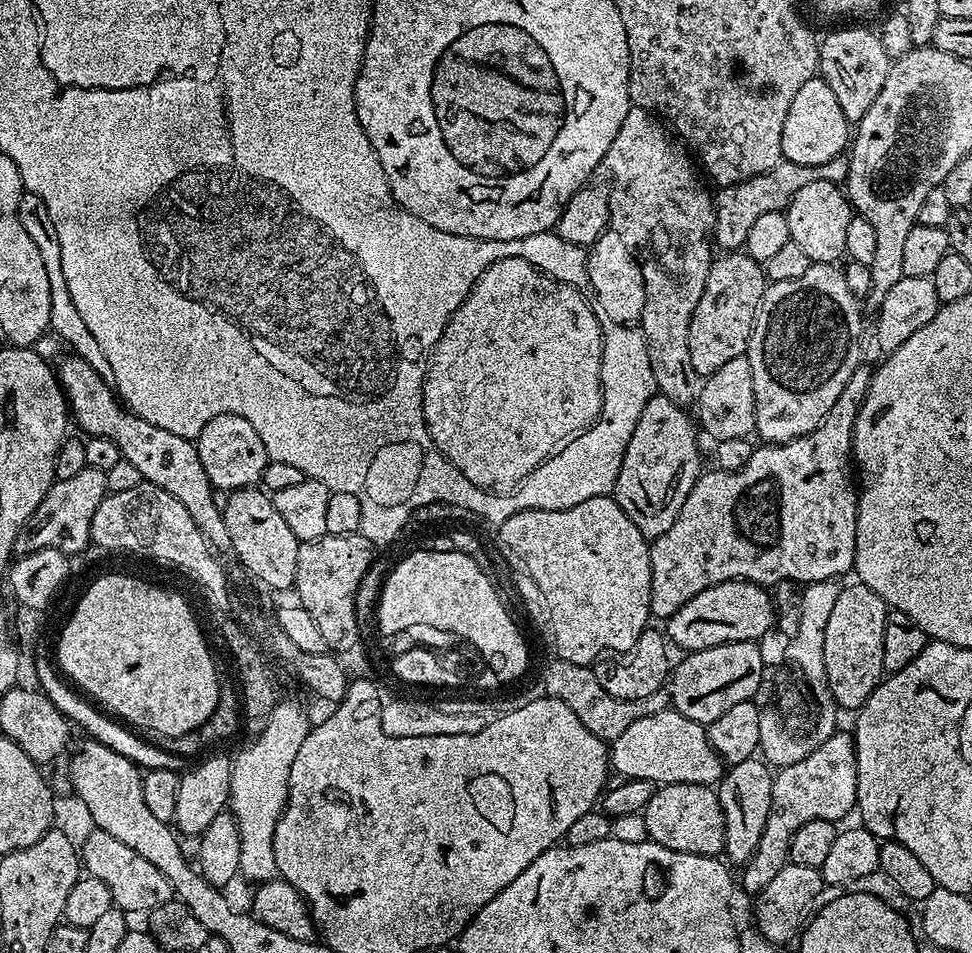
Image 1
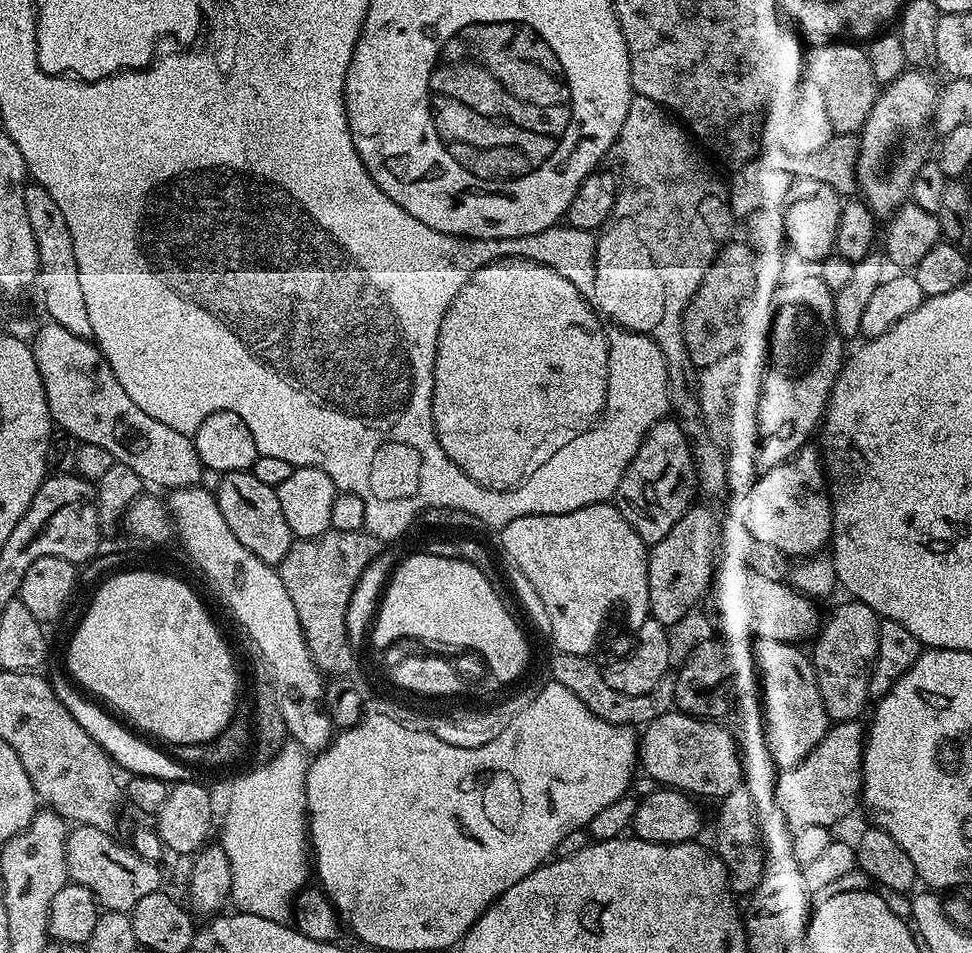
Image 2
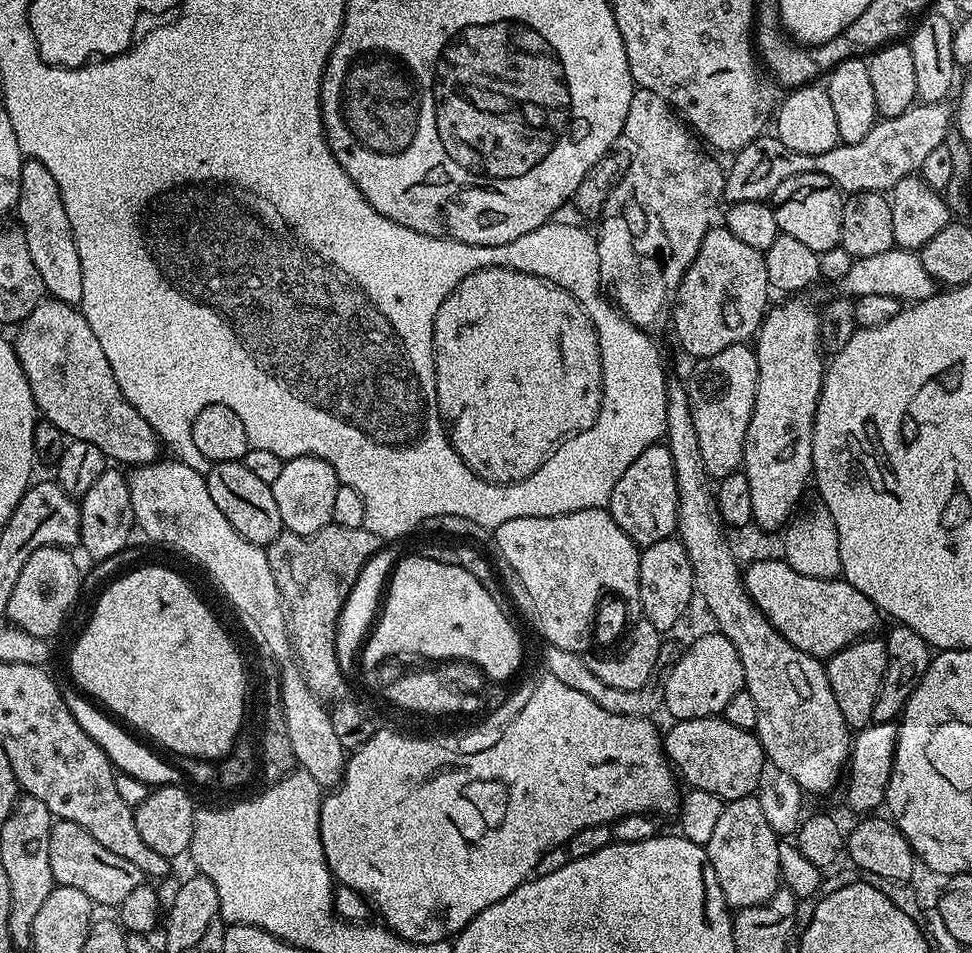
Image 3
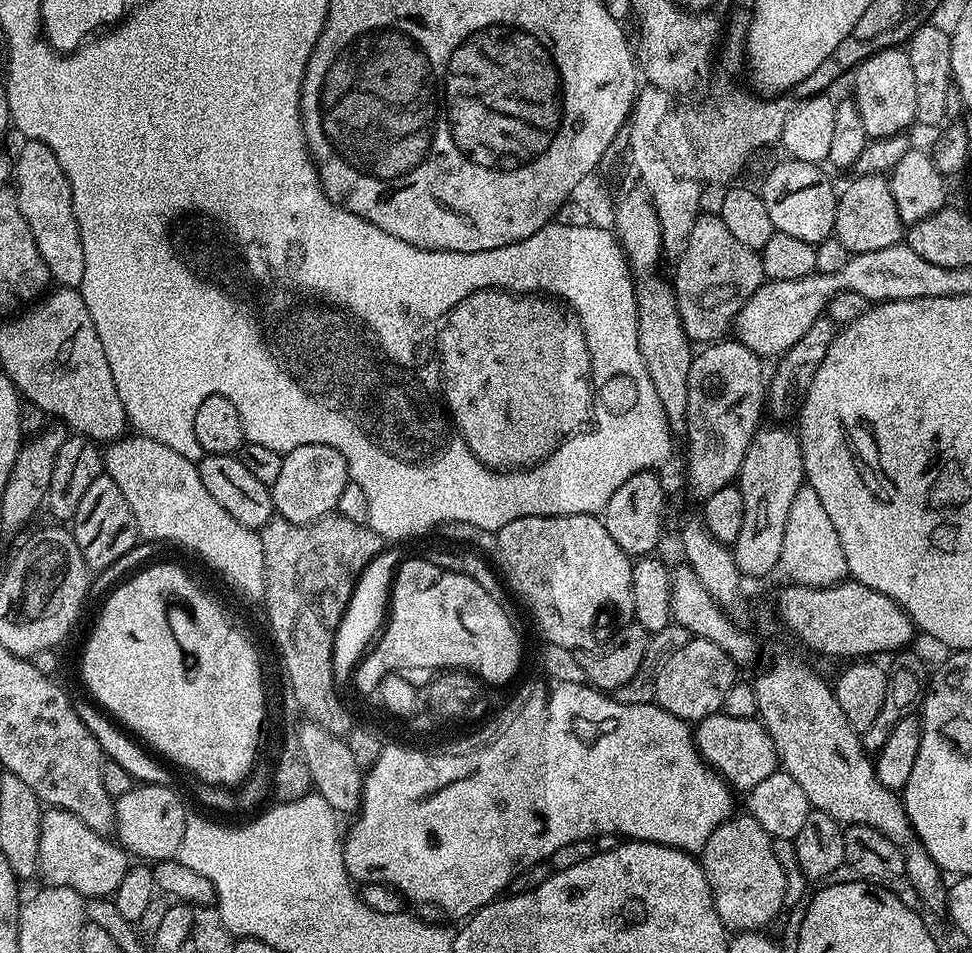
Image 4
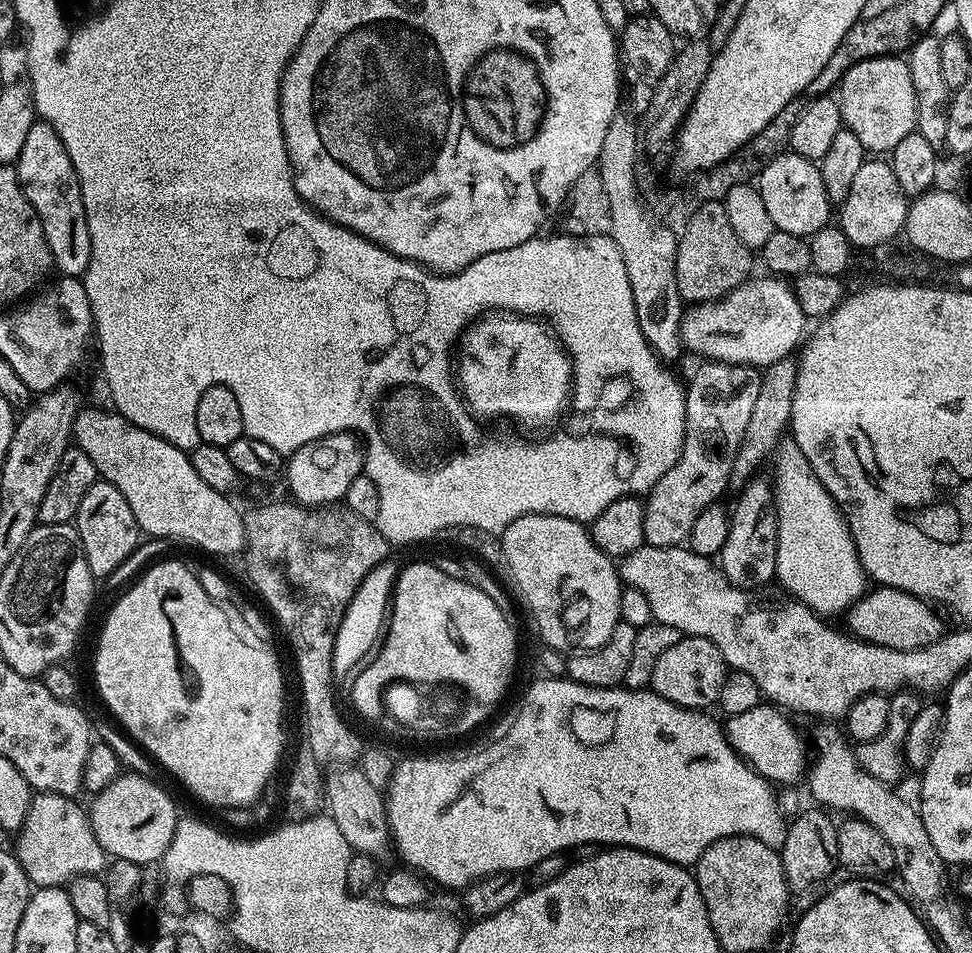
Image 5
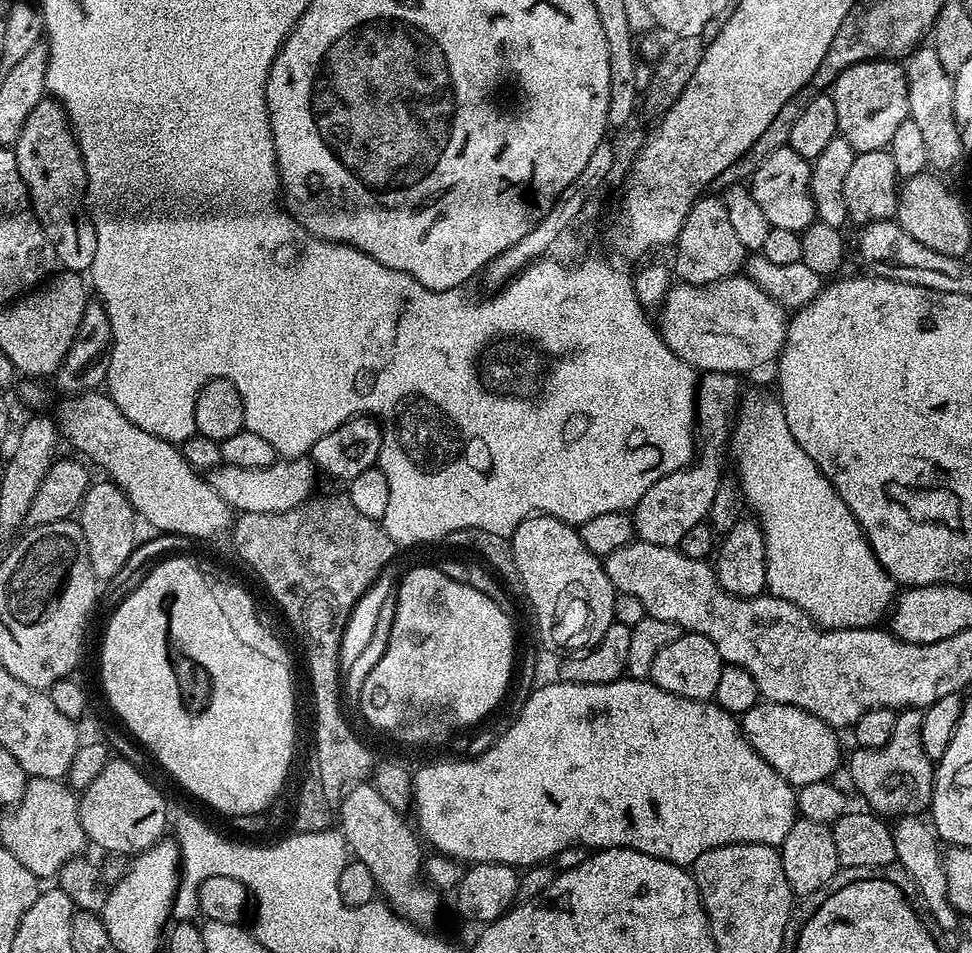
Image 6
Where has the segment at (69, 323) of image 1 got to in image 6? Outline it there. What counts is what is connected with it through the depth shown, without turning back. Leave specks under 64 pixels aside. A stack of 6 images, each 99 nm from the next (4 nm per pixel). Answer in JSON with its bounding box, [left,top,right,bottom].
[14,98,96,273]

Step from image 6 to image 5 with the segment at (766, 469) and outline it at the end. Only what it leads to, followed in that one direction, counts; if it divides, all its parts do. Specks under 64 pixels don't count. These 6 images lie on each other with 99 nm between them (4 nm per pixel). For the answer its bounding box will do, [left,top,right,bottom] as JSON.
[775,442,866,614]

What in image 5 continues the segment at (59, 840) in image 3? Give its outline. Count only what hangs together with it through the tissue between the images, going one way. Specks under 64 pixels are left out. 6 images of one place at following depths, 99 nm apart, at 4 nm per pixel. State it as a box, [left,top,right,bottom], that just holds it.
[15,792,106,888]

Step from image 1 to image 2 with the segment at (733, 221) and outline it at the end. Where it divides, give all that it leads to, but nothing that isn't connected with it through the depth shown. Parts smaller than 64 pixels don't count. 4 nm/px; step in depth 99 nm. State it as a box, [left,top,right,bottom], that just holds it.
[728,134,861,218]

